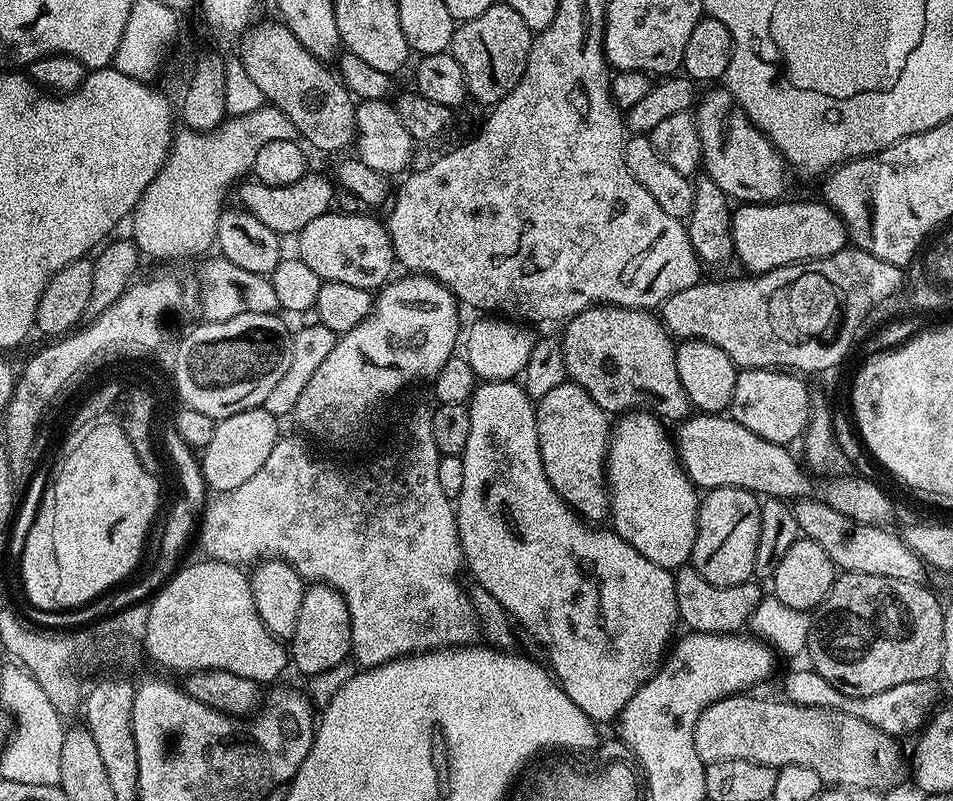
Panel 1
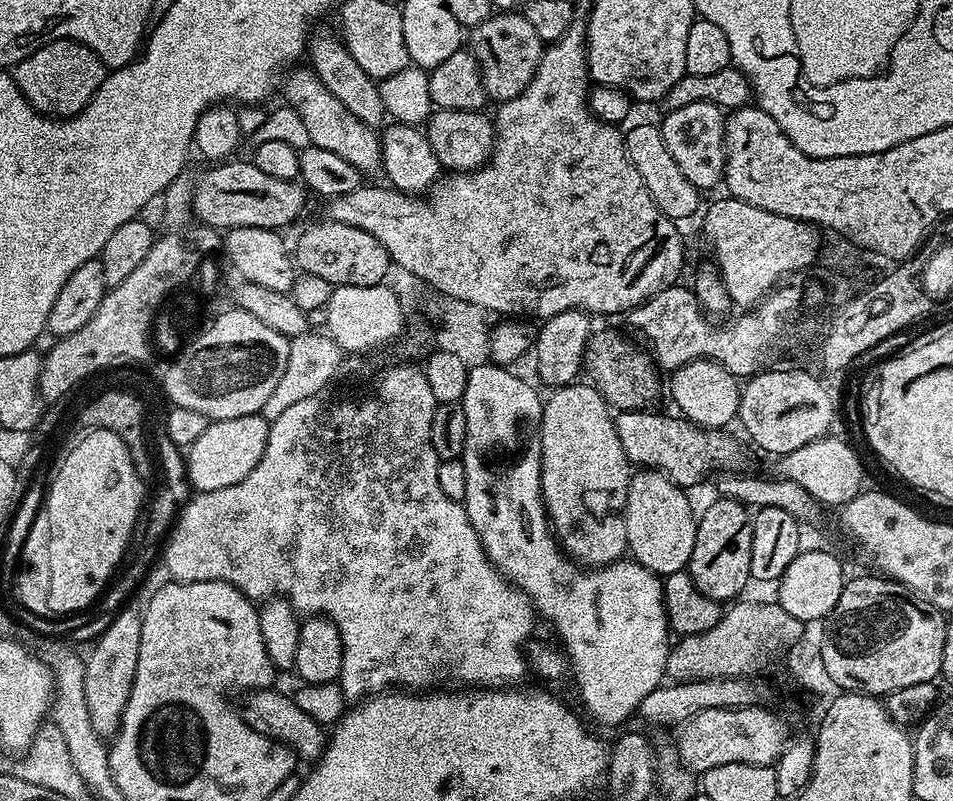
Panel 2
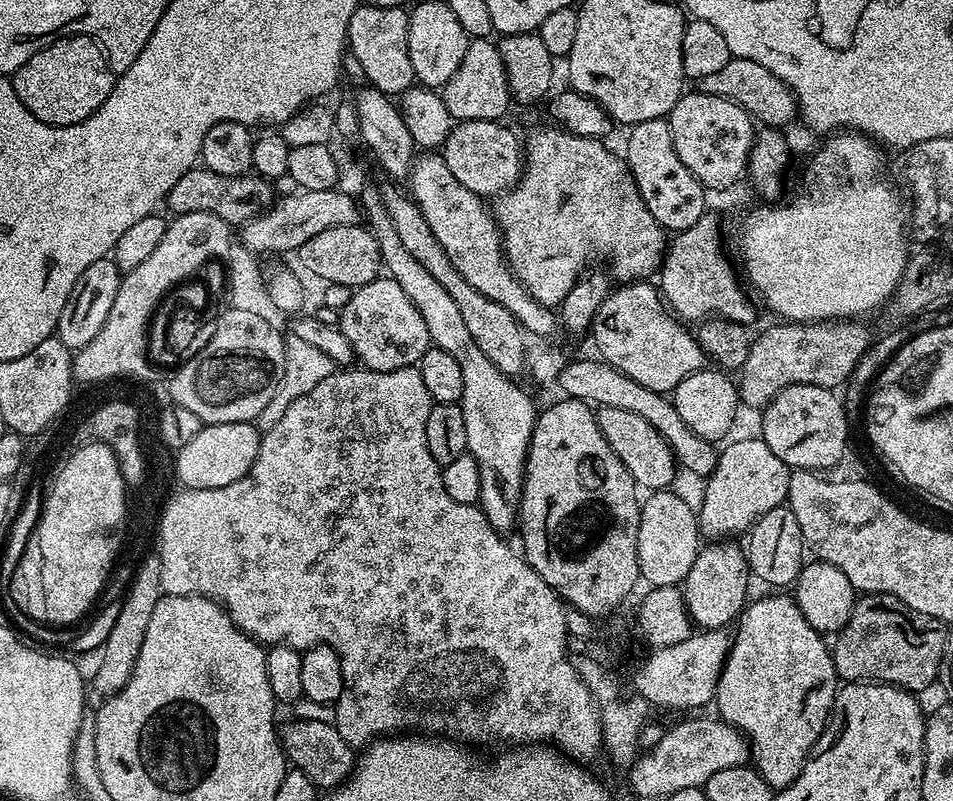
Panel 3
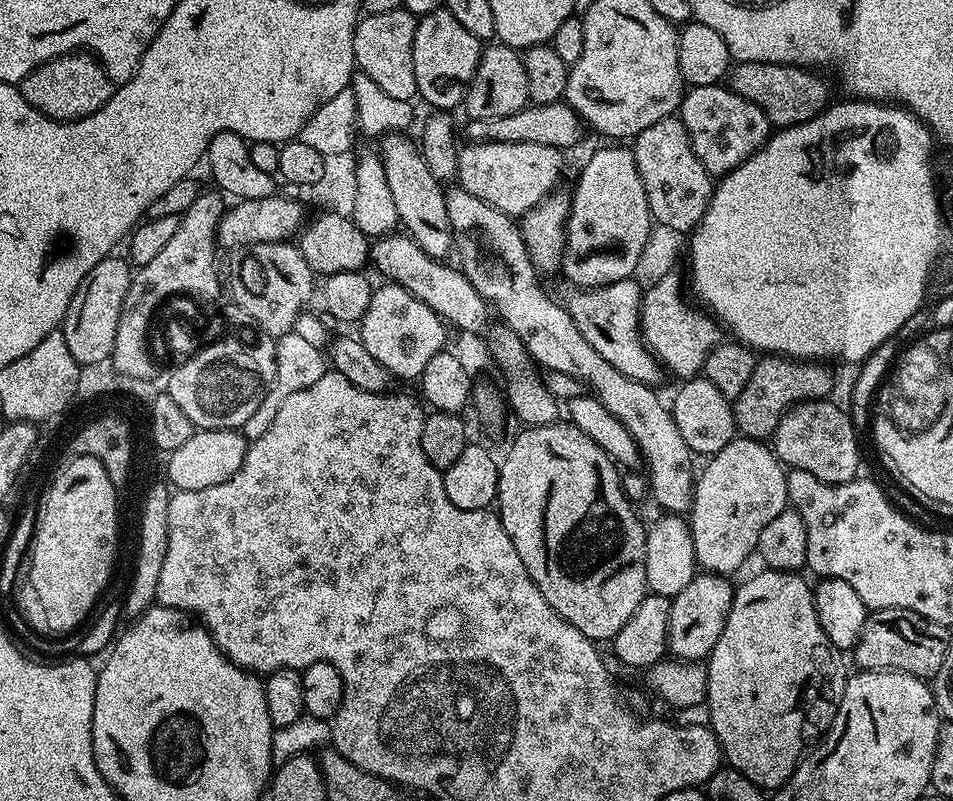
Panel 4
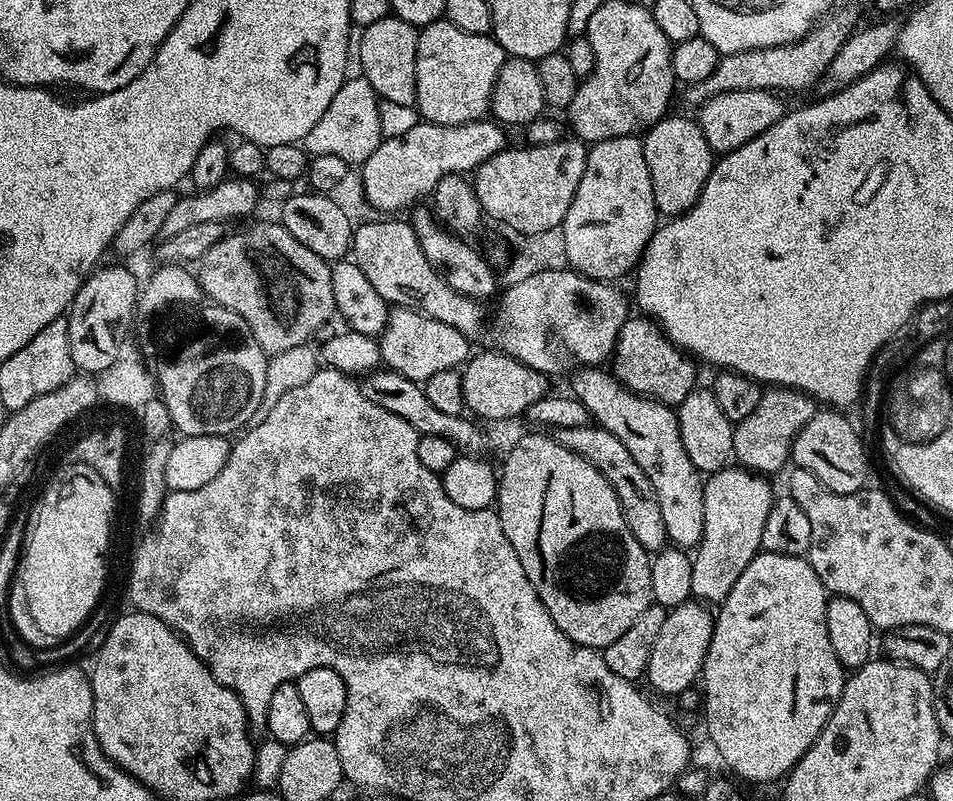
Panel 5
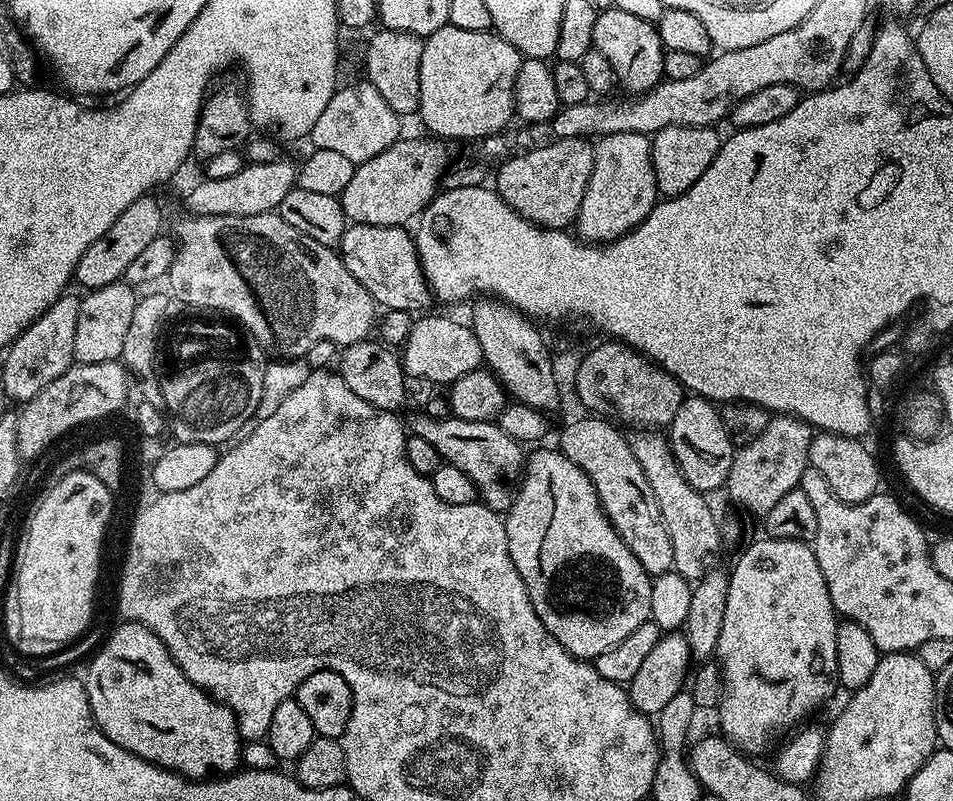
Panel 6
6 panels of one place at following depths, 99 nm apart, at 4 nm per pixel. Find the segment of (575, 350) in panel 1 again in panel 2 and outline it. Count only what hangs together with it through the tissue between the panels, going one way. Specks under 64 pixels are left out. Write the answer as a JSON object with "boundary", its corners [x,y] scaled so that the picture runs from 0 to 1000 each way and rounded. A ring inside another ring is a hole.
{"boundary":[[[622,413],[621,421],[617,424],[617,431],[613,437],[612,463],[617,464],[616,473],[622,484],[632,492],[632,497],[643,512],[653,514],[666,514],[668,512],[679,511],[693,494],[693,468],[694,461],[686,453],[683,443],[675,433],[666,434],[659,424],[654,424],[646,414]]]}

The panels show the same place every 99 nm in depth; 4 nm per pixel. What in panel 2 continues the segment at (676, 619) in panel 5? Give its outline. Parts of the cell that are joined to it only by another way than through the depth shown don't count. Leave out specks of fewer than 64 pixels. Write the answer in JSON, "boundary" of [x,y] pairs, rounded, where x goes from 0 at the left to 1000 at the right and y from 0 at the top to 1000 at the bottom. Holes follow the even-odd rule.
{"boundary":[[[761,622],[751,624],[739,644],[733,645],[728,672],[728,692],[720,710],[728,732],[741,747],[757,752],[768,752],[782,743],[781,733],[789,724],[787,712],[787,682],[789,680],[790,645],[785,644],[786,635],[775,624]]]}

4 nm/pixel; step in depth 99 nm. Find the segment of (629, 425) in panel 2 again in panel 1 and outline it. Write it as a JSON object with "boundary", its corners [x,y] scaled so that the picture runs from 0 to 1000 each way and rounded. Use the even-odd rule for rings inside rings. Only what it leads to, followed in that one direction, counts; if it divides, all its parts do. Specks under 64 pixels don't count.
{"boundary":[[[726,517],[721,524],[712,526],[710,539],[707,539],[709,567],[714,571],[714,579],[718,591],[726,598],[731,610],[757,609],[770,607],[784,614],[792,614],[799,622],[811,624],[836,625],[853,618],[852,599],[847,594],[845,581],[836,576],[827,566],[828,561],[821,554],[804,552],[804,547],[795,547],[791,537],[783,537],[773,524],[760,517]]]}

